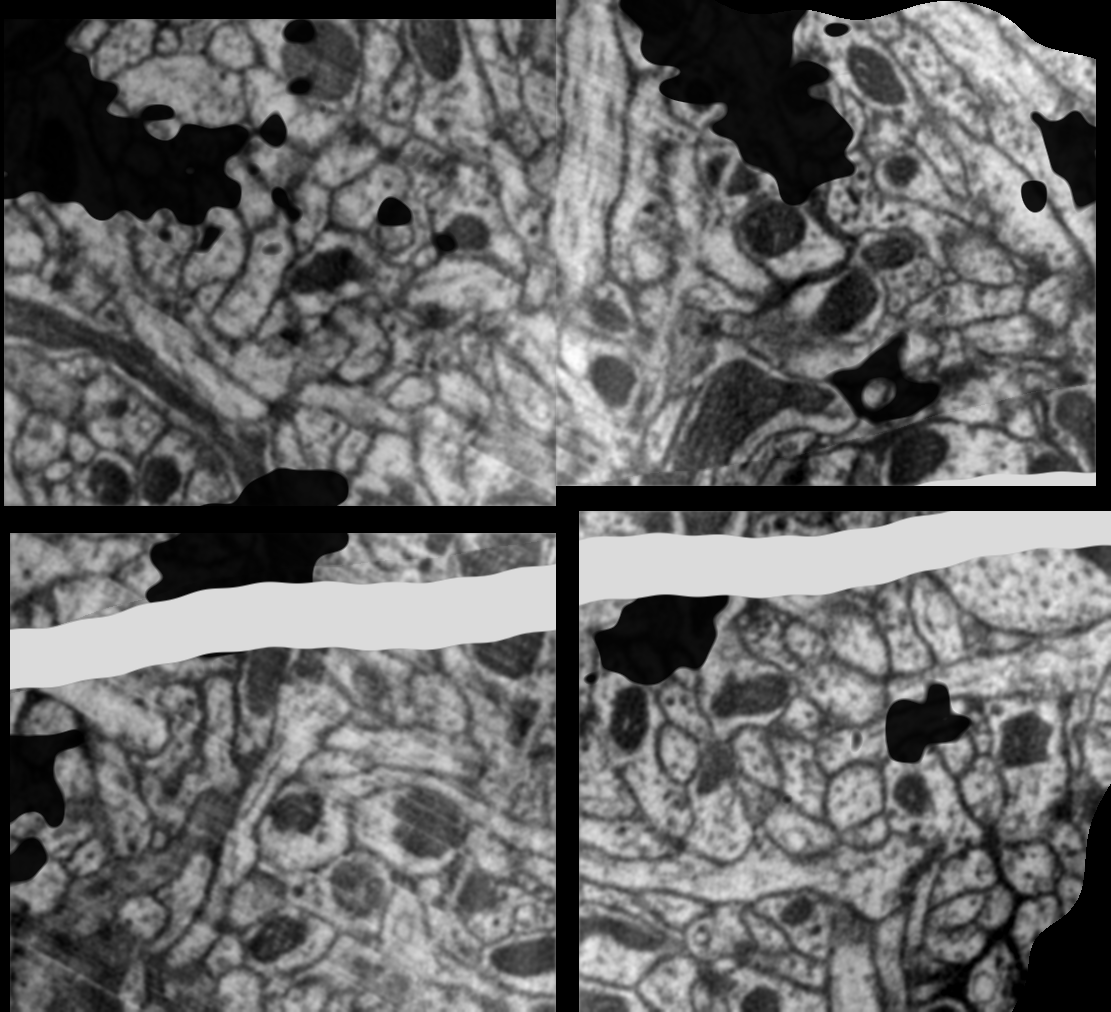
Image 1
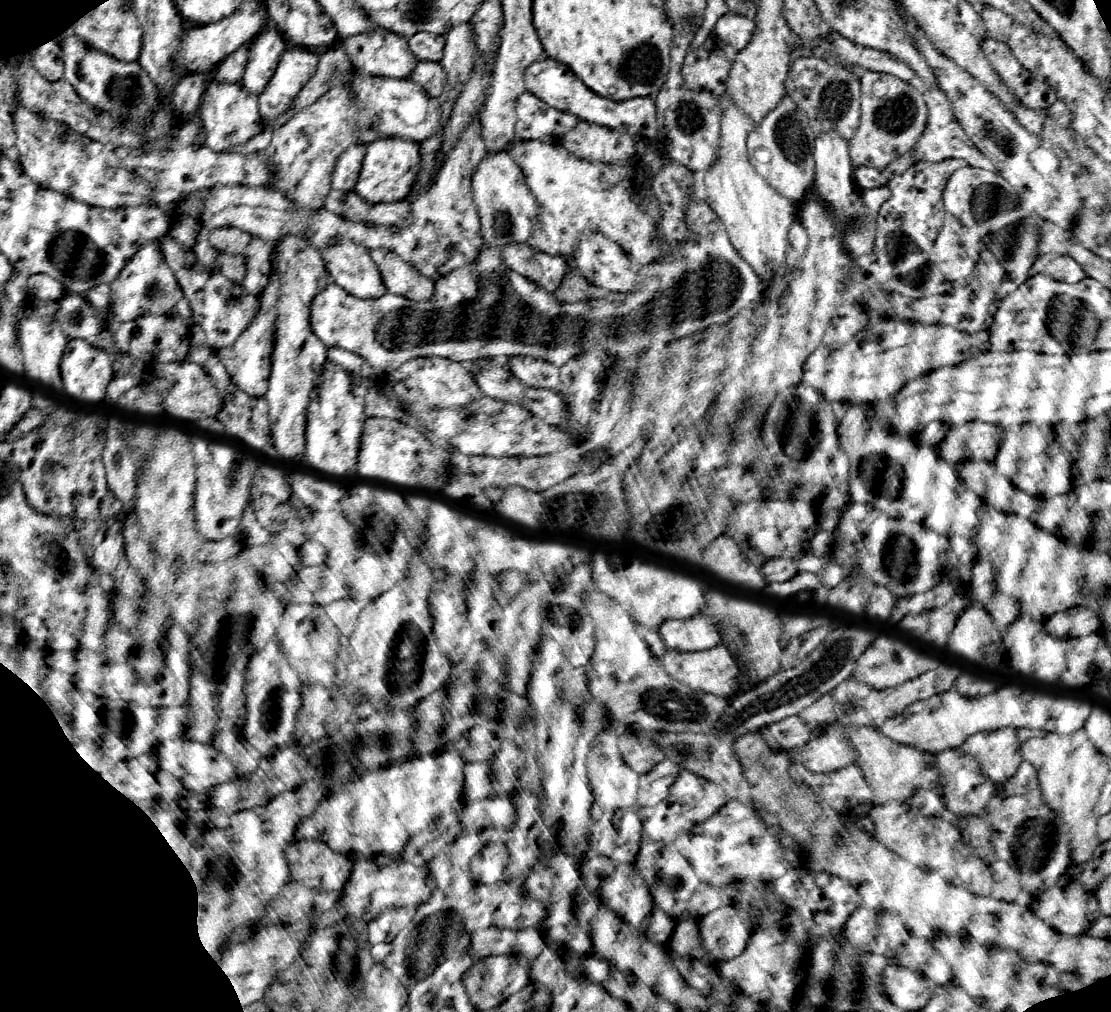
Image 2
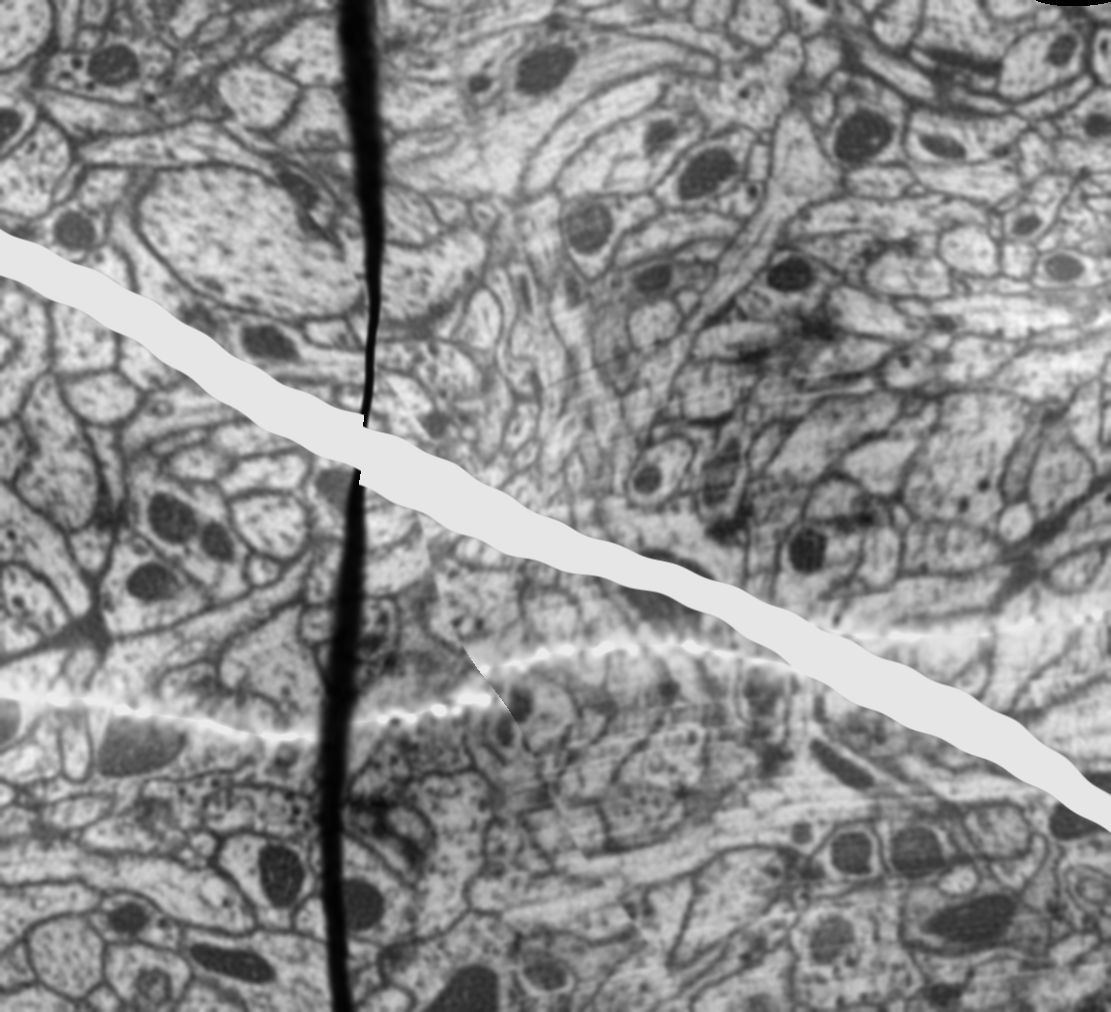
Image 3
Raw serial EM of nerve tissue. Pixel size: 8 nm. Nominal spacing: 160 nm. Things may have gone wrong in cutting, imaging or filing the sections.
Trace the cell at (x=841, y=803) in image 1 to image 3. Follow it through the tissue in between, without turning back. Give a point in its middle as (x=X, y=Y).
(x=270, y=521)

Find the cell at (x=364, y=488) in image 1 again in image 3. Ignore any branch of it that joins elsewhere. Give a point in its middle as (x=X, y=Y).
(x=657, y=474)

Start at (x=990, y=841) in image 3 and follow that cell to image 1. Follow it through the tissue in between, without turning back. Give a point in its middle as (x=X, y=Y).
(x=46, y=725)

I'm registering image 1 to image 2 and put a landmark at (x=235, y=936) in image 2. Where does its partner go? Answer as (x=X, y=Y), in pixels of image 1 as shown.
(x=87, y=1010)

